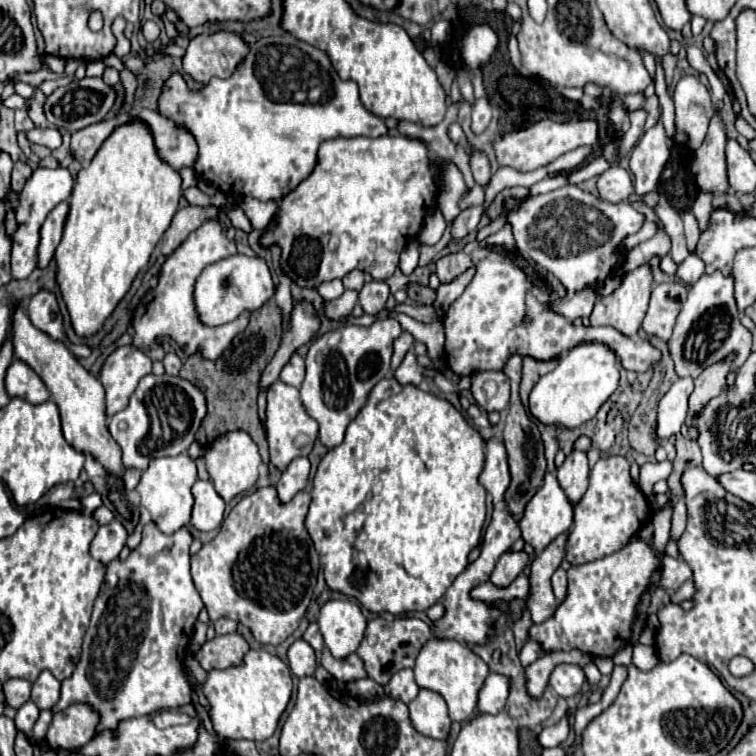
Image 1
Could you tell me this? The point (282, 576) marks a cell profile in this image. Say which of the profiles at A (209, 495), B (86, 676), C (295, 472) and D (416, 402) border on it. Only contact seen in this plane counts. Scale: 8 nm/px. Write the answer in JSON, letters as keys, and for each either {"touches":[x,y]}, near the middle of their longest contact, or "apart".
{"A":{"touches":[220,526]},"B":{"touches":[194,584]},"C":{"touches":[292,496]},"D":{"touches":[308,532]}}

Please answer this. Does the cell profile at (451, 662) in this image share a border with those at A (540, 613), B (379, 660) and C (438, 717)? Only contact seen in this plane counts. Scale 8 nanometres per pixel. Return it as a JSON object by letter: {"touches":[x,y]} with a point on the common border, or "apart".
{"A":"apart","B":{"touches":[420,650]},"C":{"touches":[444,701]}}

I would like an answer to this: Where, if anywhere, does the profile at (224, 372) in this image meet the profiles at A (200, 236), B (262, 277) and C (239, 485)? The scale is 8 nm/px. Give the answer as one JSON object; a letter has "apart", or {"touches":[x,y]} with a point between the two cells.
{"A":{"touches":[226,350]},"B":{"touches":[261,305]},"C":{"touches":[248,435]}}

